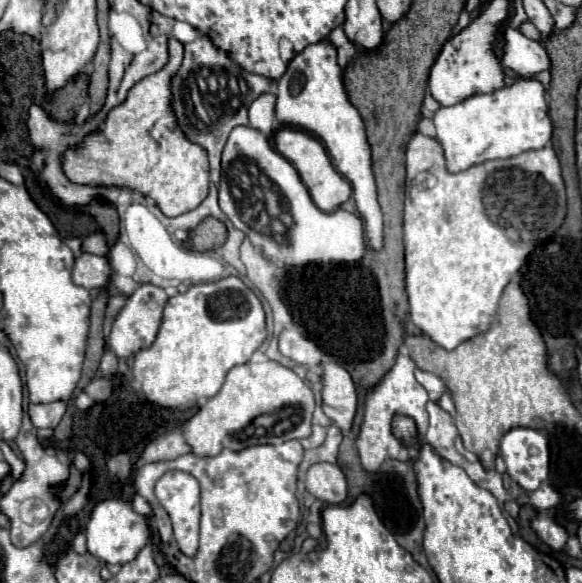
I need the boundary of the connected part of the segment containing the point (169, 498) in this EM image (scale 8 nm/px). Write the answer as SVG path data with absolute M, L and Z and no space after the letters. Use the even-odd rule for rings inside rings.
M168 471L156 483L156 497L172 519L174 537L180 551L188 557L194 557L198 551L200 531L198 481L184 471Z

